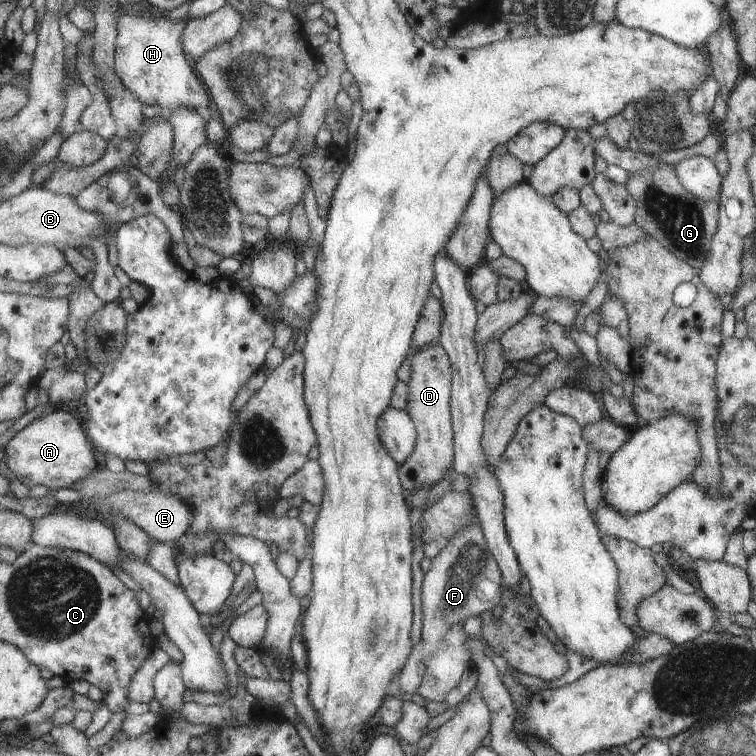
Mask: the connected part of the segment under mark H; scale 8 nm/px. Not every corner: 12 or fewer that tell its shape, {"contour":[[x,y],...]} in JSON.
{"contour":[[120,12],[113,68],[141,104],[206,117],[187,18]]}

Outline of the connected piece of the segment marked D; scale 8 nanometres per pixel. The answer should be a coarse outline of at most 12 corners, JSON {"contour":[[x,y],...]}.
{"contour":[[410,350],[405,414],[418,438],[399,465],[407,492],[454,462],[450,359]]}

